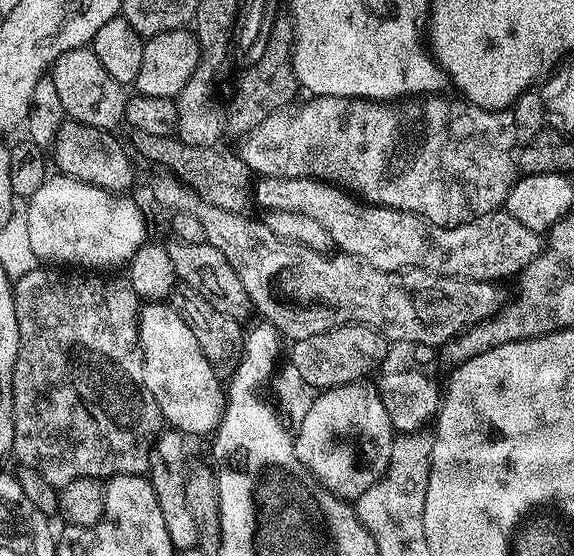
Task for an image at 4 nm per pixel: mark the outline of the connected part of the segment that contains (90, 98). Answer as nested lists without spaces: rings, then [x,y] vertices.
[[[89,46],[77,47],[61,55],[52,68],[52,78],[60,92],[60,105],[64,105],[67,120],[109,132],[125,120],[127,92],[122,92],[125,91],[123,84],[108,74],[108,69],[100,65],[100,57],[96,57]]]

